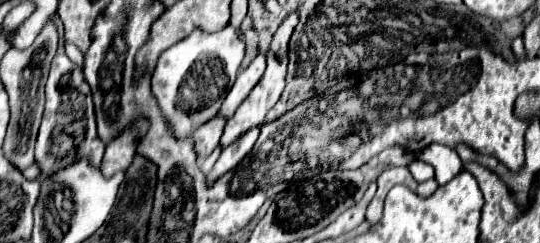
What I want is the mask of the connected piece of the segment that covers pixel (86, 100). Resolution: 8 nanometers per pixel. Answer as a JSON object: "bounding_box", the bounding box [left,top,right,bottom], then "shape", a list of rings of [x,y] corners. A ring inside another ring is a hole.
{"bounding_box":[35,55,105,175],"shape":[[[57,55],[53,59],[45,93],[47,93],[47,103],[45,103],[43,121],[41,121],[39,135],[37,135],[37,145],[35,145],[35,161],[41,167],[41,175],[49,175],[77,161],[77,155],[89,157],[93,165],[101,165],[105,145],[97,137],[91,89],[83,77],[83,71],[67,55]],[[65,75],[69,75],[67,83],[61,81]]]}

